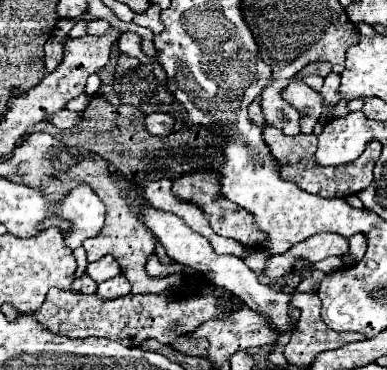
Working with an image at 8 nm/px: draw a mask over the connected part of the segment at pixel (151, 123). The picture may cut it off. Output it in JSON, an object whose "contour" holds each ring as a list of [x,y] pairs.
{"contour":[[[154,111],[146,115],[146,131],[150,135],[170,135],[172,127],[174,127],[174,117],[168,113]]]}

